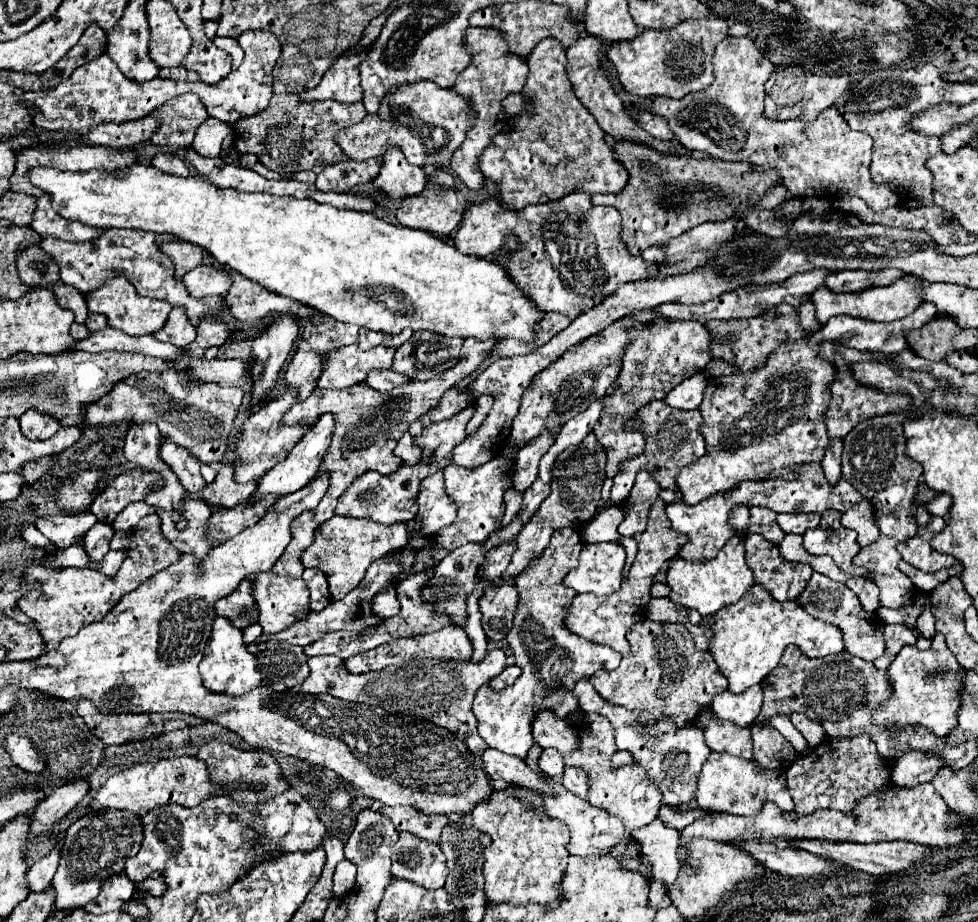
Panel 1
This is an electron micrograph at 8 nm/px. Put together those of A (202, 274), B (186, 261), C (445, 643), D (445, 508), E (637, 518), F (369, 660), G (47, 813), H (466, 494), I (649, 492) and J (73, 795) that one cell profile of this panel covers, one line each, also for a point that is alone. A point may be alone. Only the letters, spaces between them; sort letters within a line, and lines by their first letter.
A
B
C F
D
E I
G J
H

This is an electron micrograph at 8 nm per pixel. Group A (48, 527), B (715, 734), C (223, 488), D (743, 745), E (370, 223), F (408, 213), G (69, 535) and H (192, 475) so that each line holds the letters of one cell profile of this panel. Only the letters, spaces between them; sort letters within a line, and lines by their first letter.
A G
B D
C
E
F
H

